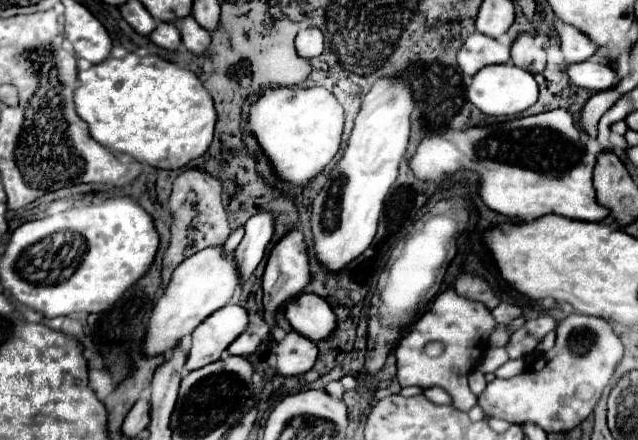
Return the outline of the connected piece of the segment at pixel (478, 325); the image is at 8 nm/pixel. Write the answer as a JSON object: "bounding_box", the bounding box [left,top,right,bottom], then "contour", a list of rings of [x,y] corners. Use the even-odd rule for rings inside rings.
{"bounding_box":[396,289,496,411],"contour":[[[452,289],[440,293],[420,321],[400,339],[396,347],[398,383],[408,385],[442,385],[454,399],[454,407],[470,411],[476,395],[468,389],[468,373],[476,367],[484,353],[484,337],[490,337],[496,321],[492,313],[476,301],[456,295]]]}

